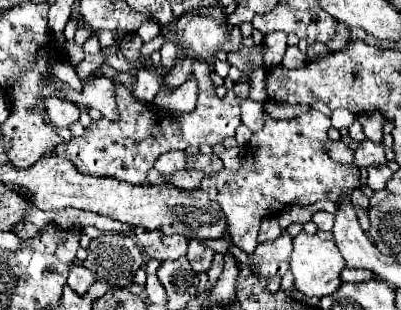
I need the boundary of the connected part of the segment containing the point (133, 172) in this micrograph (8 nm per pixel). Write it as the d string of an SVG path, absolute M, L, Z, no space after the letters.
M181 59L177 65L165 75L165 82L169 87L181 85L189 75L195 75L198 83L197 109L187 115L171 113L159 107L153 107L149 103L139 103L133 93L117 83L117 107L121 113L119 121L107 121L99 119L93 121L83 137L75 137L69 143L61 143L55 153L65 155L75 163L75 167L81 173L91 175L109 175L117 177L121 181L143 185L147 181L147 171L153 169L155 161L169 151L185 149L185 147L201 147L201 145L217 145L223 143L225 137L233 137L235 129L241 125L241 101L249 97L249 85L245 81L235 83L235 87L225 95L225 99L219 98L214 91L210 78L211 71L207 63L199 63L193 59Z

